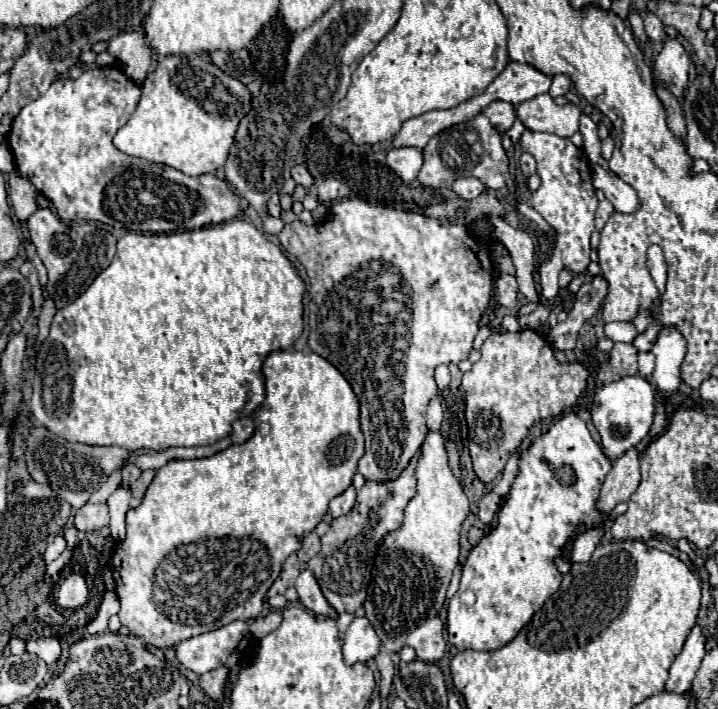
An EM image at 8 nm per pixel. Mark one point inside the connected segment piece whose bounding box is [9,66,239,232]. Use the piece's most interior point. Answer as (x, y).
(62, 142)

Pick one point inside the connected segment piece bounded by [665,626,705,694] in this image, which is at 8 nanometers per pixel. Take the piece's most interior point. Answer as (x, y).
(681, 673)

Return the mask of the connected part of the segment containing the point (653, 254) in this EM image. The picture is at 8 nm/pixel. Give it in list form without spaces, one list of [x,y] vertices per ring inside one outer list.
[[[655,244],[647,250],[647,268],[649,268],[649,274],[651,274],[653,282],[663,292],[665,290],[665,280],[667,280],[667,262],[665,262],[663,250]]]

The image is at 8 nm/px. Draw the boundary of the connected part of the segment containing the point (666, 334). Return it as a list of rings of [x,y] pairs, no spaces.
[[[663,328],[657,336],[657,342],[653,344],[651,352],[655,354],[655,370],[653,370],[653,382],[657,384],[657,390],[667,396],[675,392],[681,384],[681,362],[685,356],[685,338],[673,330],[673,328]]]

